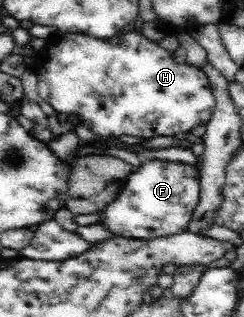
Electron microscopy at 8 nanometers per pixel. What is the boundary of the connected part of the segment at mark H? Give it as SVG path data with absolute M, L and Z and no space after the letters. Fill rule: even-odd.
M57 32L49 38L48 44L43 49L36 52L35 57L36 60L29 69L37 77L36 89L39 99L48 103L55 110L56 114L60 114L61 116L79 115L83 119L83 123L85 123L87 129L93 135L101 136L101 138L116 139L123 135L152 139L153 137L176 136L182 133L189 134L191 130L197 127L206 126L216 109L216 100L213 96L207 74L201 68L183 63L174 54L167 52L160 46L153 44L153 42L149 42L147 37L143 38L143 36L139 36L133 32L128 32L120 39L113 40L112 42L107 42L106 39L103 41L103 39L87 34Z

